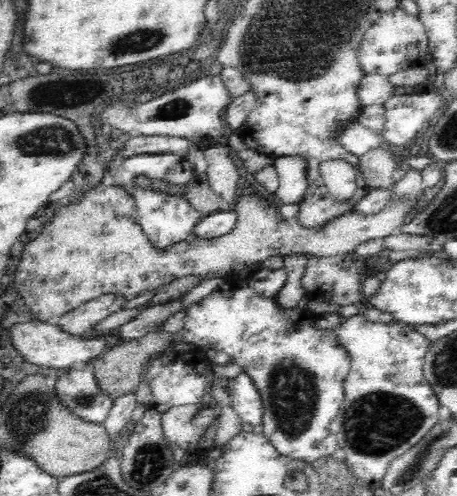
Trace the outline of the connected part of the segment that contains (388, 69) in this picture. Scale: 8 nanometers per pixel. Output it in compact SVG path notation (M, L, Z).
M396 8L386 12L366 30L358 48L358 61L366 75L380 75L388 78L403 70L415 67L427 61L429 38L424 23L419 17L408 14L404 9Z

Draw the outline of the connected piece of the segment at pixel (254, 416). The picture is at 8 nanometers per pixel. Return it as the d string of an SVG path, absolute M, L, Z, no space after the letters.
M241 373L229 379L226 393L230 395L230 407L243 423L250 424L252 427L262 423L264 416L262 399L248 376Z

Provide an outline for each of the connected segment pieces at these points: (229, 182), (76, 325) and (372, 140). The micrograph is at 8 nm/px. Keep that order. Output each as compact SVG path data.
M222 140L213 147L204 149L208 161L207 175L211 175L214 184L213 191L219 194L228 204L236 200L236 184L240 179L238 167L231 157L230 148Z
M120 293L100 295L63 314L58 325L74 335L90 335L98 322L124 310L126 302L128 299Z
M358 121L342 128L340 132L334 132L334 137L338 137L342 146L359 157L384 145L380 133L364 127Z

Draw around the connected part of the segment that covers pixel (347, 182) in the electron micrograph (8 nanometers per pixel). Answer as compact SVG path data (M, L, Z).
M341 160L324 162L320 164L320 174L327 190L338 202L352 198L356 188L359 187L355 168L347 162Z

